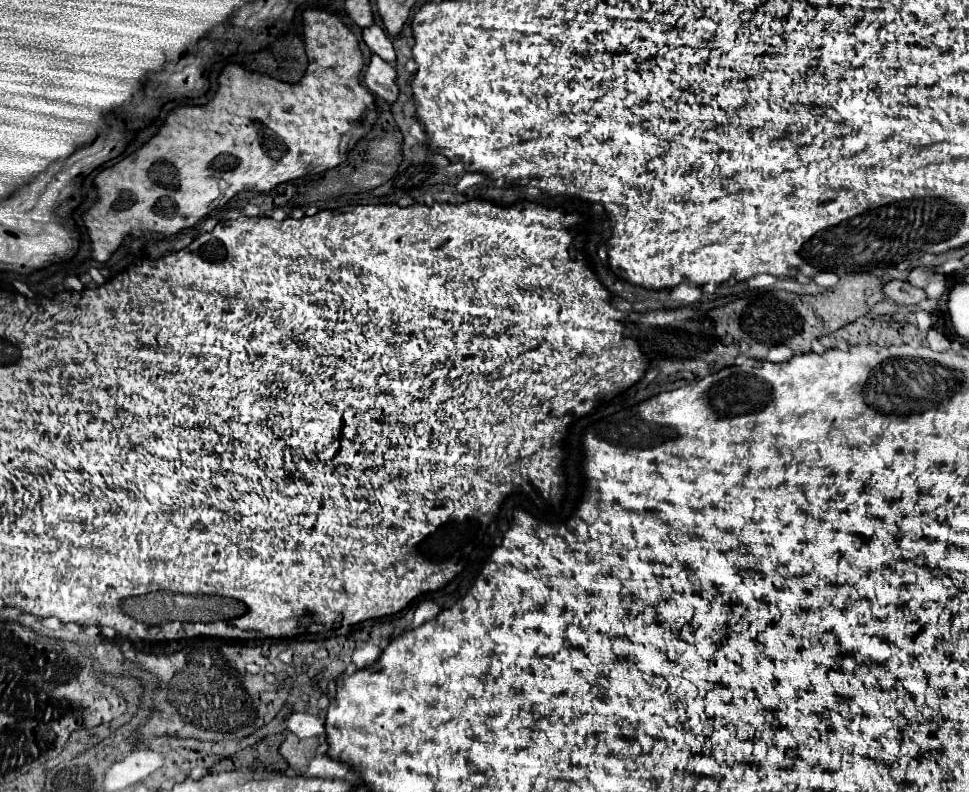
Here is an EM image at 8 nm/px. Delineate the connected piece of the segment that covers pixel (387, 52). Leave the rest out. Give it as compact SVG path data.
M370 25L368 29L364 29L364 41L366 45L370 47L370 51L374 55L378 55L380 59L384 59L386 63L396 63L396 53L394 53L394 47L392 47L392 41L390 37L382 31L382 27L378 25Z

